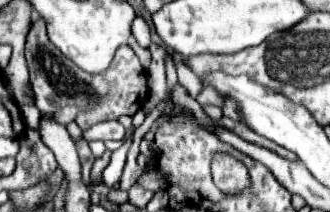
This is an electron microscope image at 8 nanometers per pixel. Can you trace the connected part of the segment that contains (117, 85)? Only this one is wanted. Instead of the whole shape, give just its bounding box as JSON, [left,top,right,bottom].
[26,18,148,130]

